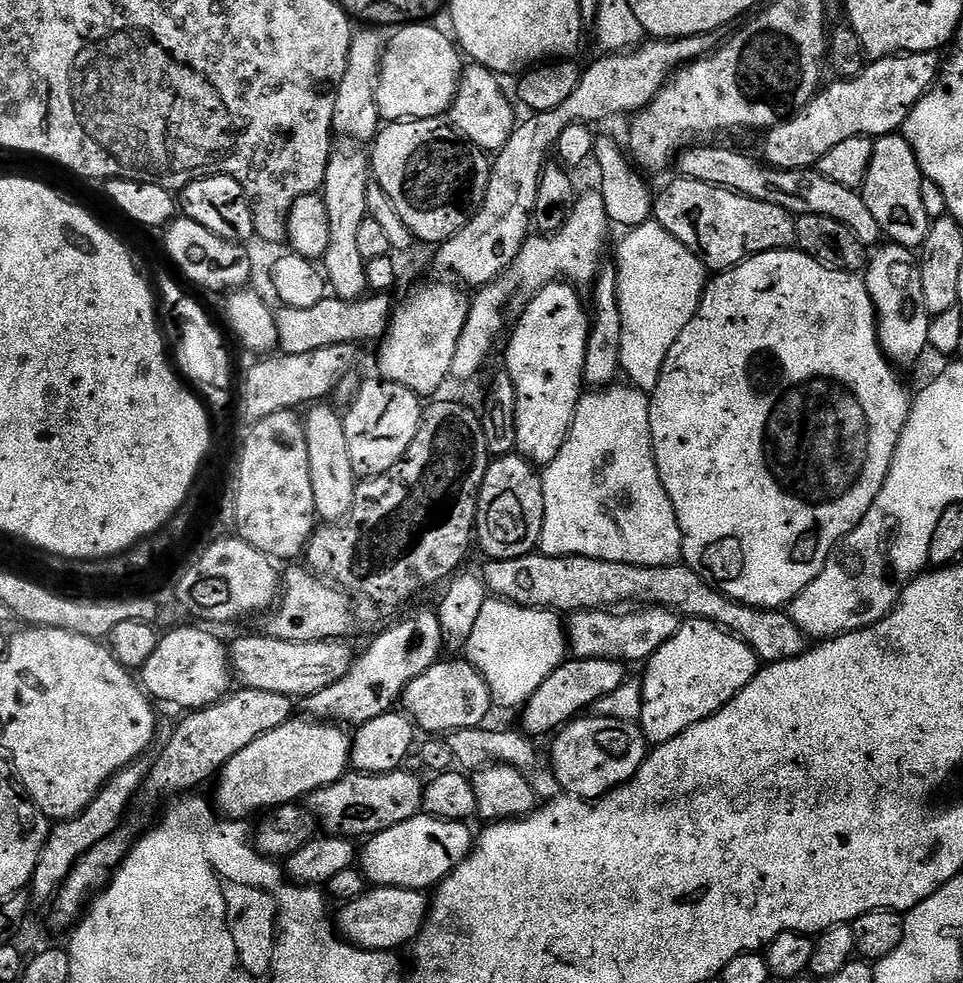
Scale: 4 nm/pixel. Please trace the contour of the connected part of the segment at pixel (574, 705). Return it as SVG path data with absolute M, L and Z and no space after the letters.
M579 658L565 659L564 663L556 667L534 690L527 704L522 709L524 715L523 731L533 738L539 738L549 732L555 733L564 727L569 720L576 719L591 706L595 700L604 700L612 696L624 684L625 665L619 660L603 660L602 658L590 658L582 660Z

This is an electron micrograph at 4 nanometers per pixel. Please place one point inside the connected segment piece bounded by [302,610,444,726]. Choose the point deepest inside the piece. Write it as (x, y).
(375, 685)

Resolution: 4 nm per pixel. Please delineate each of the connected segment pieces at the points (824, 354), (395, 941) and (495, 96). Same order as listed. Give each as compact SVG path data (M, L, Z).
M799 250L763 252L741 264L721 271L707 281L704 297L690 318L686 330L678 334L678 342L670 350L660 371L658 386L650 393L650 430L652 449L666 494L674 506L678 526L682 530L682 560L722 594L751 608L783 609L818 574L826 558L870 510L894 458L898 438L908 421L910 392L896 377L897 369L880 348L877 316L865 281L859 275L829 268Z
M369 887L358 898L347 901L338 916L338 926L349 943L371 952L396 952L403 944L411 945L428 919L430 900L424 892L409 888Z
M469 63L460 73L456 97L446 113L452 127L465 140L481 148L485 154L500 152L502 146L506 146L510 134L516 129L518 123L518 115L516 116L515 110L512 109L513 101L510 96L508 101L500 80L501 77L486 66Z

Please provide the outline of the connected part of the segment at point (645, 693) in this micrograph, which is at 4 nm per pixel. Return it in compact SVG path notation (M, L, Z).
M688 618L681 623L680 629L674 634L674 638L670 638L670 642L662 645L653 656L646 661L648 668L644 672L644 689L640 692L640 717L638 723L640 729L644 732L644 737L648 739L649 745L655 746L657 744L665 744L670 742L670 738L674 738L678 734L682 734L682 730L686 730L690 726L694 726L694 722L702 722L706 718L710 718L718 710L722 710L722 706L726 706L739 694L739 692L747 686L756 677L757 672L762 667L762 661L754 654L754 650L750 646L746 646L746 642L742 642L740 637L733 632L728 632L724 628L718 627L717 624L712 624L708 620L698 620L695 618Z

